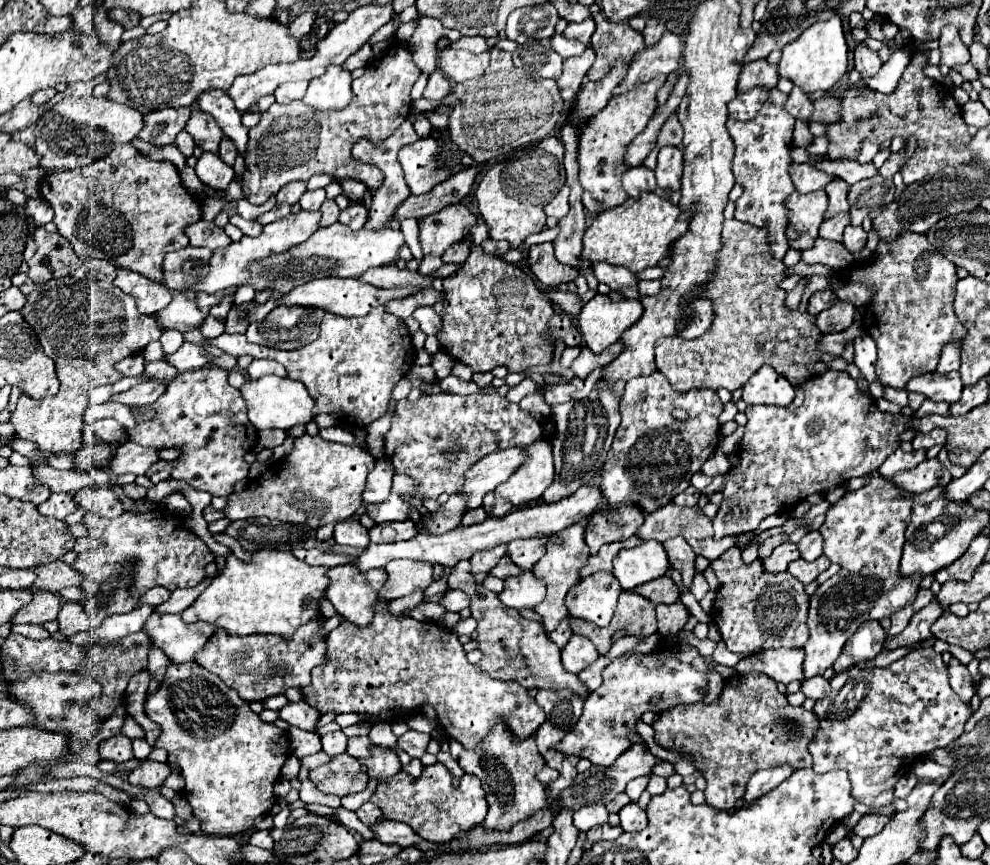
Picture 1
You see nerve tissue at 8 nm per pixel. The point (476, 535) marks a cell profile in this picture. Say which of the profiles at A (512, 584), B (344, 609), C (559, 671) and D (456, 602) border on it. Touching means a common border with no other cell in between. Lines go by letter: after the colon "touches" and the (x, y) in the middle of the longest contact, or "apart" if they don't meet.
A: apart
B: touches (366, 570)
C: touches (460, 560)
D: apart

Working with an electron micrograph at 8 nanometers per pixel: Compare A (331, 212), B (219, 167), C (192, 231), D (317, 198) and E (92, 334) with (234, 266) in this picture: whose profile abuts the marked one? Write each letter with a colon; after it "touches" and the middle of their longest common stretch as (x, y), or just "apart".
A: touches (320, 218)
B: apart
C: touches (222, 248)
D: touches (310, 210)
E: apart

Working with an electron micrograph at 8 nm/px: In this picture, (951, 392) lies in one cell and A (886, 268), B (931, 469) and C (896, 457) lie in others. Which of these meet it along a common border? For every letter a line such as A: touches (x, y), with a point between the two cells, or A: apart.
A: touches (918, 375)
B: apart
C: apart

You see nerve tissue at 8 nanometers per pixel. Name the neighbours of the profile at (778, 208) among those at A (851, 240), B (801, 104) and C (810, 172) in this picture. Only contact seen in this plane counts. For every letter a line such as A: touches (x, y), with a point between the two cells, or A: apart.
A: apart
B: touches (788, 111)
C: touches (790, 177)

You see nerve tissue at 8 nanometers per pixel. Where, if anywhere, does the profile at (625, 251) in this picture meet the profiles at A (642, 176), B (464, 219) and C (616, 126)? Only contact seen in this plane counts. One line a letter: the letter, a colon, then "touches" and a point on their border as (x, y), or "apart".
A: touches (641, 192)
B: apart
C: touches (616, 206)

